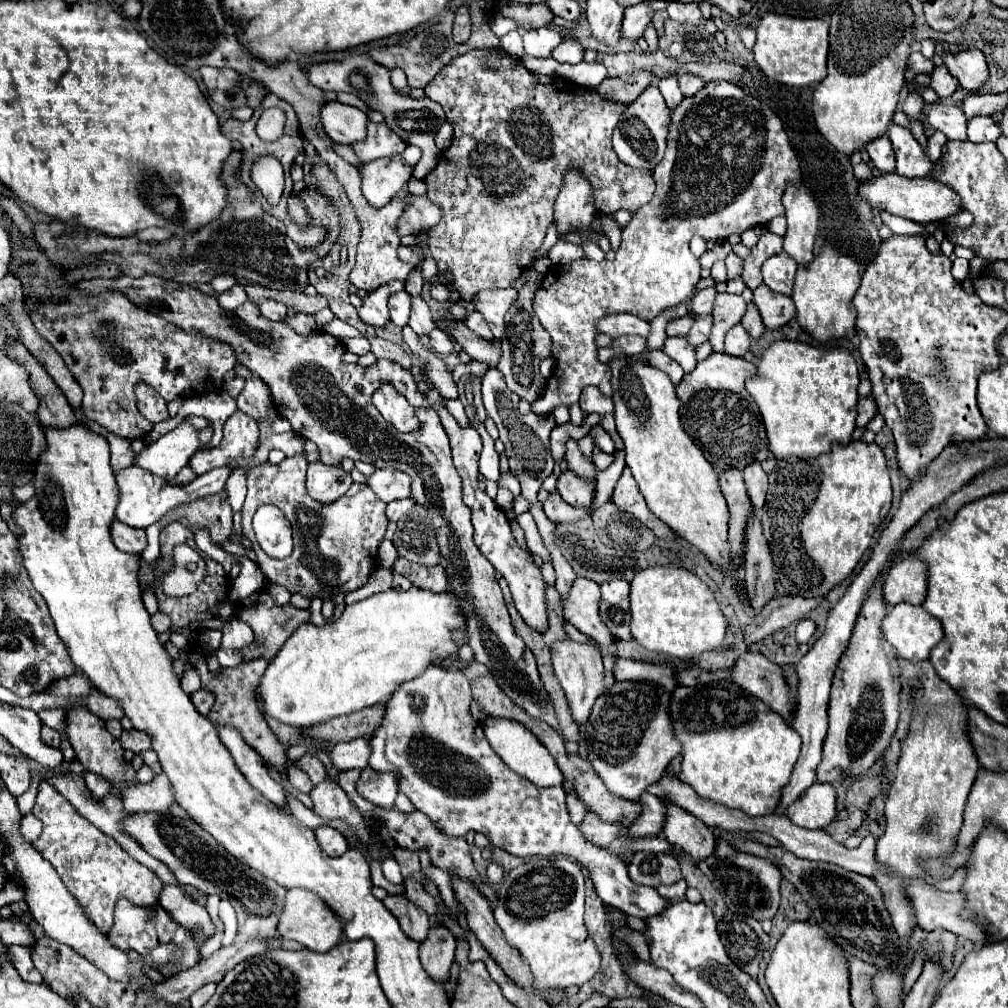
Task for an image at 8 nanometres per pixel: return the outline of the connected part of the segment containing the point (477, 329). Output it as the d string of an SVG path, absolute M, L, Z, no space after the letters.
M472 311L472 313L468 313L466 315L466 327L468 329L472 329L476 335L480 335L482 339L492 339L492 333L490 333L490 327L488 327L488 323L486 323L486 319L484 317L480 317L478 315L478 311Z

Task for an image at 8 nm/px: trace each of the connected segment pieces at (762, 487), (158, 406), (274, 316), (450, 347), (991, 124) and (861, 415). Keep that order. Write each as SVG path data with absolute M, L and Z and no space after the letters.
M752 463L744 469L744 483L746 483L748 497L754 505L754 509L762 509L766 489L768 489L768 475L762 471L760 463Z
M144 383L138 385L136 397L138 397L138 409L148 421L160 423L160 421L166 421L170 417L168 409L166 409L166 401L152 387L148 387Z
M266 299L266 301L260 301L258 307L260 307L262 315L268 317L270 321L284 321L286 319L286 305L282 305L278 301Z
M438 327L430 333L430 345L432 345L432 349L434 349L436 353L440 353L440 355L448 355L448 353L454 351L454 341L452 341L452 337L450 337L444 329L438 329Z
M974 117L968 121L968 139L972 143L984 143L984 141L996 141L1002 135L1000 123L992 117Z
M862 397L858 401L858 419L856 419L856 425L858 427L866 427L868 421L876 415L876 401L872 397Z

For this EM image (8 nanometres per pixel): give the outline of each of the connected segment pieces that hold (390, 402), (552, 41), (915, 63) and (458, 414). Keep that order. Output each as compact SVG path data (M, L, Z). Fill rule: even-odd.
M382 385L374 393L372 403L382 413L382 417L392 423L400 433L412 433L418 429L418 419L414 417L412 405L392 385Z
M540 27L524 31L524 51L534 57L550 57L562 43L562 35L554 27Z
M912 53L906 69L906 79L916 77L918 73L932 73L932 69L934 69L934 63L930 59L926 59L922 53Z
M458 399L456 401L444 401L444 403L446 403L446 409L456 417L456 421L460 421L462 427L468 427L470 425L470 421L468 421L468 417L464 413L464 405Z

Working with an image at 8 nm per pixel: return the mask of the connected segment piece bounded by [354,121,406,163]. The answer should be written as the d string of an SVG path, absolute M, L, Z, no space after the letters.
M368 123L368 137L354 145L356 155L362 163L370 163L380 157L390 157L396 153L402 153L406 149L406 143L386 125L386 123Z

